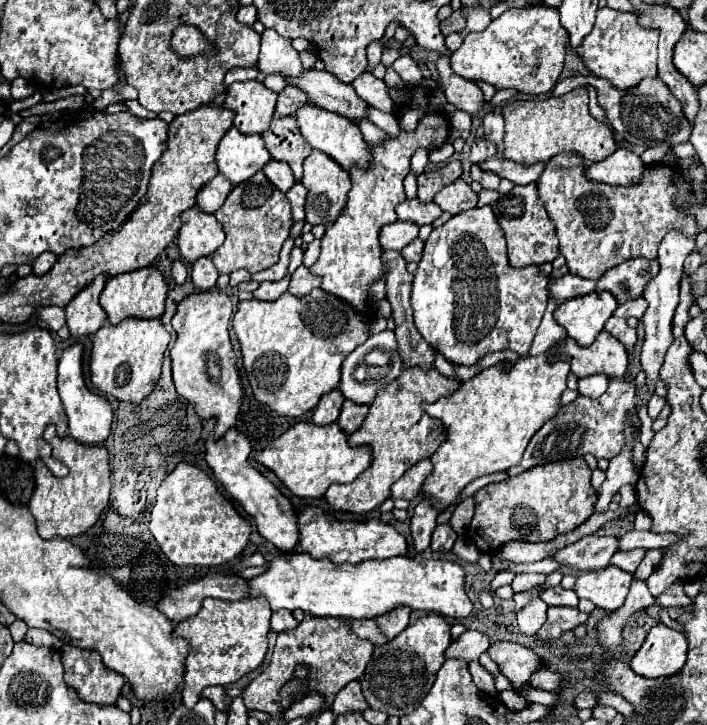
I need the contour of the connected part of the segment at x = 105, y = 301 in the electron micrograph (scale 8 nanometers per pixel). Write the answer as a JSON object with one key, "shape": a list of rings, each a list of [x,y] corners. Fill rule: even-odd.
{"shape":[[[147,266],[137,272],[127,272],[127,274],[109,278],[101,292],[99,302],[107,314],[109,324],[117,326],[125,318],[141,318],[141,320],[159,318],[165,308],[165,298],[167,298],[167,282],[165,282],[163,274],[155,266]]]}

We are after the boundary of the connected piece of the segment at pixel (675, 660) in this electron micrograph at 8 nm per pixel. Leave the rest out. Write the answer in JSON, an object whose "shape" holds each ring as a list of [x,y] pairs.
{"shape":[[[657,624],[649,630],[641,650],[631,660],[631,670],[645,678],[665,678],[681,672],[687,660],[687,638],[665,626]]]}

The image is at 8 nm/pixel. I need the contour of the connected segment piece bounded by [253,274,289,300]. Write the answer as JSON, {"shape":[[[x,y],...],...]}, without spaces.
{"shape":[[[289,274],[277,282],[261,282],[261,286],[253,292],[257,300],[277,300],[289,286]]]}

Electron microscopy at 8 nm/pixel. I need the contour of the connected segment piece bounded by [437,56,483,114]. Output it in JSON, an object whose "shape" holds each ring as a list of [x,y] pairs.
{"shape":[[[441,56],[437,60],[437,70],[439,70],[439,80],[445,88],[445,98],[447,102],[451,102],[453,106],[469,112],[469,114],[481,114],[481,106],[483,106],[483,92],[479,86],[475,86],[475,82],[467,82],[465,78],[459,78],[451,66],[449,66],[449,58]]]}

